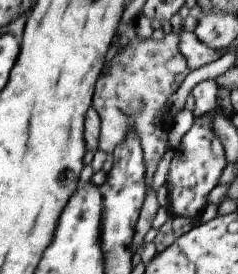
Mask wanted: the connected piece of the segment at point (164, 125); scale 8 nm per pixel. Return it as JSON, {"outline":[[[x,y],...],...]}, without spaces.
{"outline":[[[170,31],[162,39],[139,39],[133,35],[124,49],[104,65],[92,95],[92,109],[99,118],[99,135],[96,149],[106,154],[112,154],[114,147],[126,137],[126,131],[134,128],[138,133],[144,155],[144,195],[143,205],[139,212],[132,235],[132,249],[135,250],[143,243],[143,237],[154,219],[159,208],[155,193],[150,189],[150,179],[154,175],[158,161],[167,157],[168,133],[170,133],[171,119],[166,115],[166,101],[170,95],[182,84],[189,73],[186,63],[178,50],[178,33]]]}

